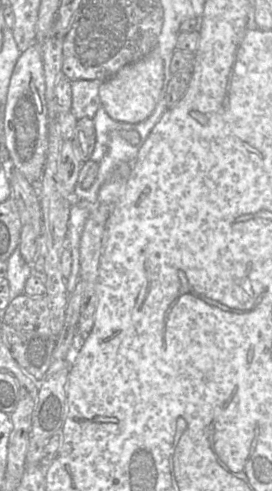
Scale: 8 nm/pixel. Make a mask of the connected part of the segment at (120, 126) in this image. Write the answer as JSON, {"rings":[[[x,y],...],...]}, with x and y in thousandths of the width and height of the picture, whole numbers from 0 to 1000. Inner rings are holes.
{"rings":[[[592,183],[581,210],[563,230],[537,244],[515,251],[463,251],[426,246],[393,232],[393,228],[375,216],[368,216],[346,240],[338,240],[353,265],[349,301],[342,305],[331,324],[313,332],[298,334],[298,344],[290,348],[272,393],[268,397],[250,397],[261,418],[265,413],[283,413],[290,409],[320,409],[353,418],[357,413],[364,413],[360,409],[364,385],[408,360],[412,350],[426,346],[441,334],[482,334],[482,338],[489,338],[489,332],[504,322],[511,303],[533,291],[559,261],[599,236],[607,226],[618,222],[610,212],[610,189],[614,183]],[[426,265],[460,265],[460,267],[496,265],[511,271],[515,285],[500,295],[485,295],[467,285],[460,285],[438,271],[430,271]],[[316,358],[353,358],[353,360],[338,379],[327,385],[301,385],[298,375],[316,363]]]}

